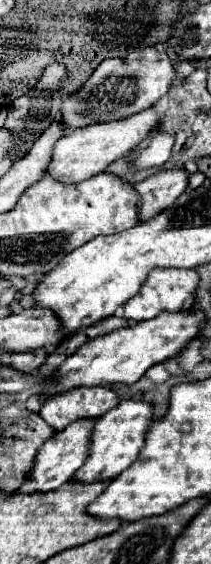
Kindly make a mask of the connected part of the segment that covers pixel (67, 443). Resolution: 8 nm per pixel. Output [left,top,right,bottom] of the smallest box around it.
[29,419,95,493]

